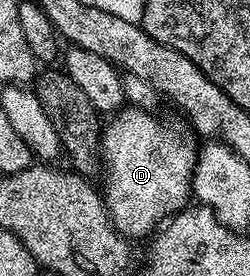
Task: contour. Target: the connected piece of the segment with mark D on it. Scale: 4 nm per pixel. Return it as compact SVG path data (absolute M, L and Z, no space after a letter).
M124 107L108 119L112 120L107 129L102 129L99 138L101 164L108 172L103 188L101 184L105 211L117 231L127 238L145 235L163 215L166 217L168 213L180 211L192 195L196 149L191 149L173 129L166 128L155 116L154 111Z

